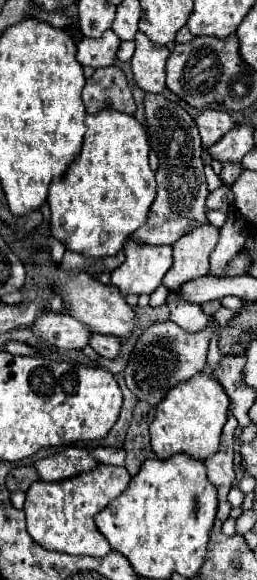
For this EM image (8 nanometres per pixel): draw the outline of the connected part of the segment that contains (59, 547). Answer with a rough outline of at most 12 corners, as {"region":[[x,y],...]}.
{"region":[[96,465],[26,491],[30,537],[48,551],[112,551],[94,515],[130,483]]}

